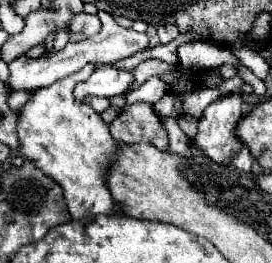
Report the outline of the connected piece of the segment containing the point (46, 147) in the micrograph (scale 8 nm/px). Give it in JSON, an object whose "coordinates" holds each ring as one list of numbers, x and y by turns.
{"coordinates":[[89,64,47,88,35,90,31,100,19,110,17,122,21,142,19,154,35,162,37,168,63,186,73,220,87,220,97,214,115,214,115,210,121,210,121,204,113,200,107,186,107,174,119,156,119,144,111,138,109,126,103,118,89,104,75,102,73,98,75,84,87,80,93,70,95,66]]}

